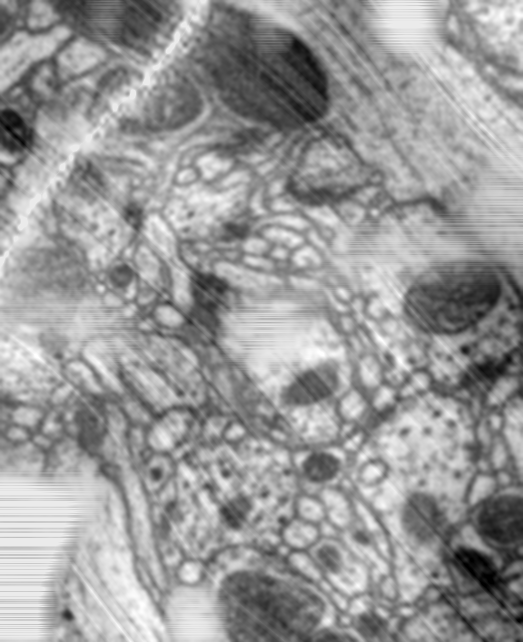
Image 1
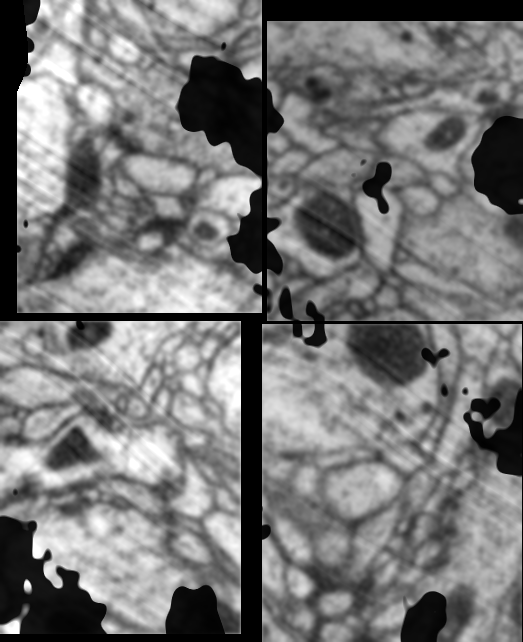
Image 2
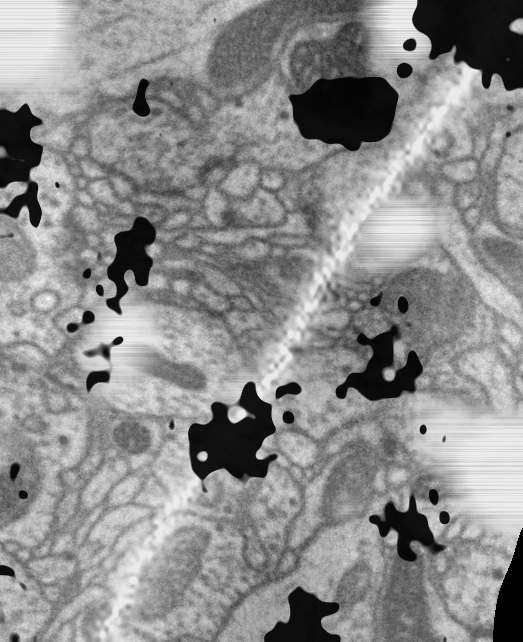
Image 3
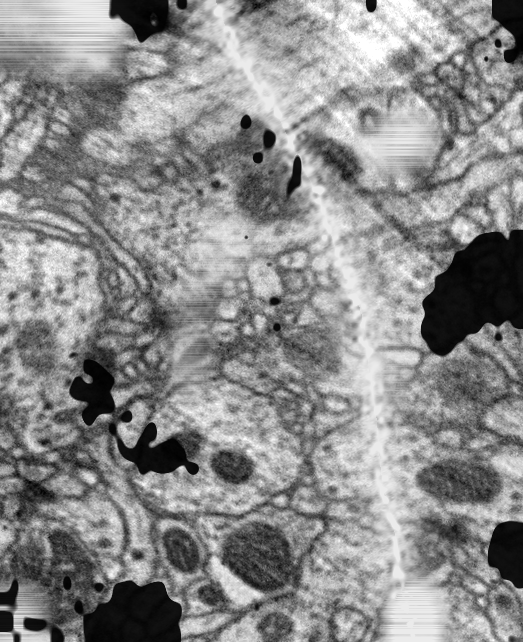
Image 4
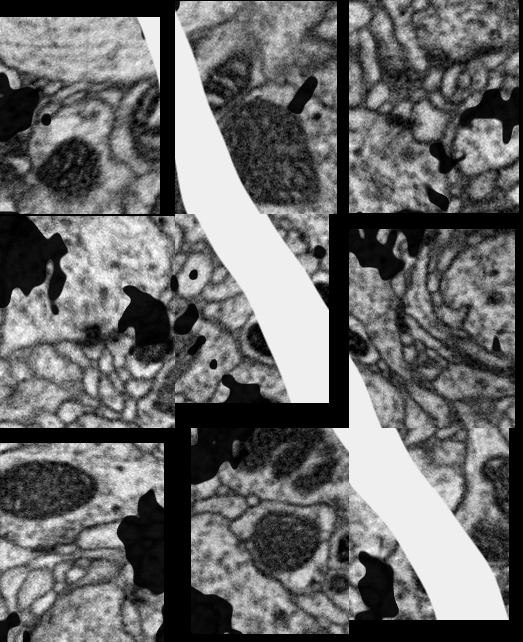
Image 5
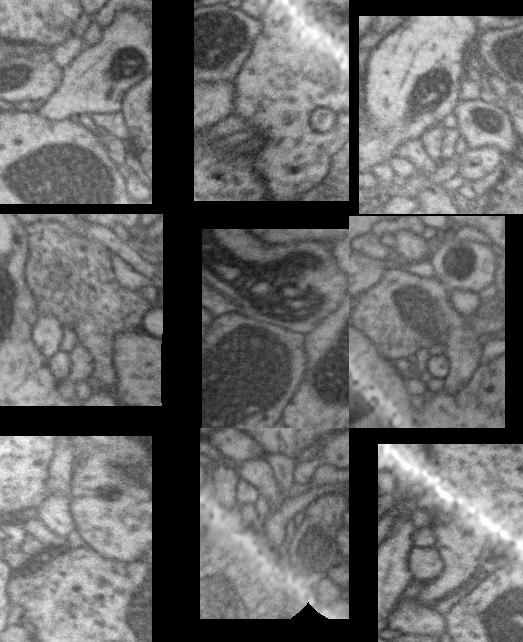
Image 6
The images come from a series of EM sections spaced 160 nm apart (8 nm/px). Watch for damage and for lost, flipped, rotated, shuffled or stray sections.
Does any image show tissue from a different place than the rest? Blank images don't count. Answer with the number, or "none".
2

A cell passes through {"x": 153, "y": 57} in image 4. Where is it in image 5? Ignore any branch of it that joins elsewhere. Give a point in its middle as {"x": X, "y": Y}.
{"x": 353, "y": 15}

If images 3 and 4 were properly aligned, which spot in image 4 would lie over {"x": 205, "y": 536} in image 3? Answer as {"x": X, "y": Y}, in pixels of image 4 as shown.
{"x": 291, "y": 628}

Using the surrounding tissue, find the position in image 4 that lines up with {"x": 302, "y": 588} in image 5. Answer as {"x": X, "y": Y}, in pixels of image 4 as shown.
{"x": 240, "y": 598}

